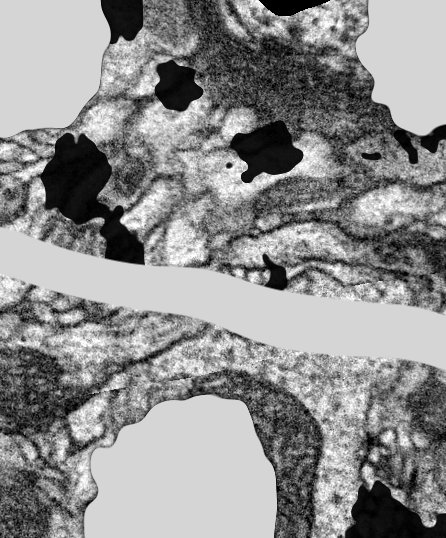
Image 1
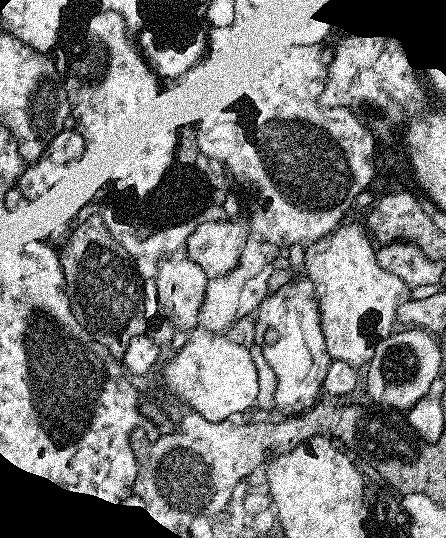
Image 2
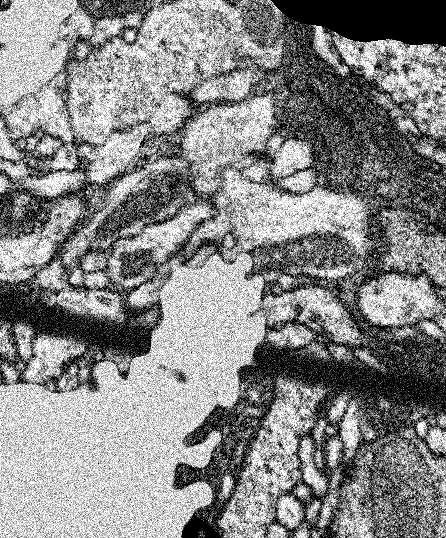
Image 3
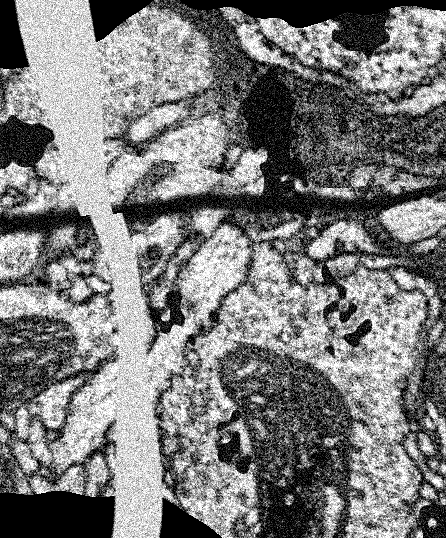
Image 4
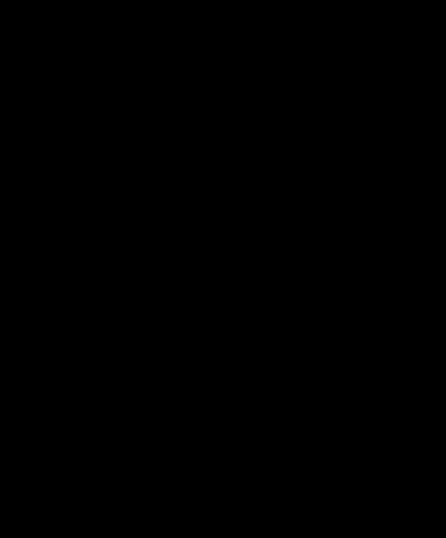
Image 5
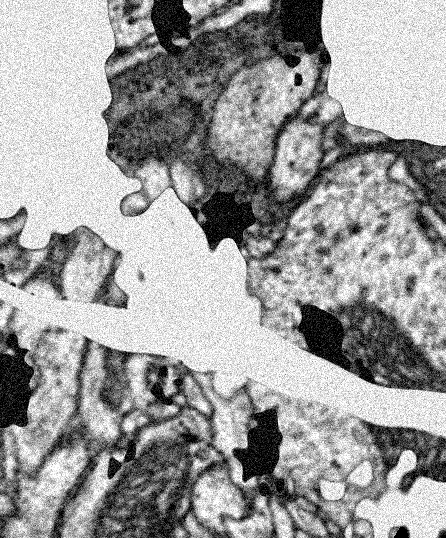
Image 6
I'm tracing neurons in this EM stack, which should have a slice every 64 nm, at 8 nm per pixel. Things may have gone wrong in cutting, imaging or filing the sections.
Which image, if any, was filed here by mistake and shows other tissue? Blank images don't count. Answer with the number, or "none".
2

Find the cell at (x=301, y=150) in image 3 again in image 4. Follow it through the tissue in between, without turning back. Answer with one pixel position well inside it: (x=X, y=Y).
(x=252, y=163)

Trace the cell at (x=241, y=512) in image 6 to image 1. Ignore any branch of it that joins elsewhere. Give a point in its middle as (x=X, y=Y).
(x=89, y=421)

